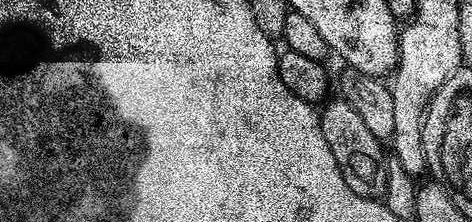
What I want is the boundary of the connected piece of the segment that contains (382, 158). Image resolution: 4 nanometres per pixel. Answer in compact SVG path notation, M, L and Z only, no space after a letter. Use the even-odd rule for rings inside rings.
M332 97L319 108L320 128L326 137L326 145L330 145L330 153L334 153L334 161L338 161L338 169L342 169L342 178L354 193L367 199L380 199L386 189L386 153L382 151L382 141L370 133L370 128L358 117L354 105L350 105L343 97Z

